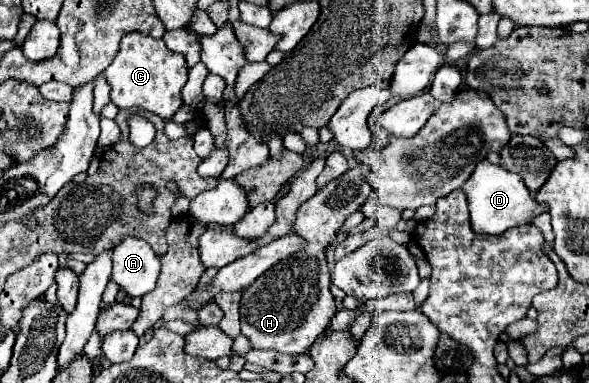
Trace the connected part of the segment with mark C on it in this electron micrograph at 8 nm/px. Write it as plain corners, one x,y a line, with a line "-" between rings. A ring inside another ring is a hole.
127,34
121,40
115,60
107,66
105,78
111,86
111,102
117,108
145,108
163,120
171,120
183,106
181,88
187,82
187,62
183,54
171,52
163,40
145,34

